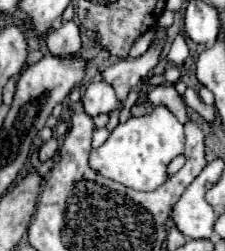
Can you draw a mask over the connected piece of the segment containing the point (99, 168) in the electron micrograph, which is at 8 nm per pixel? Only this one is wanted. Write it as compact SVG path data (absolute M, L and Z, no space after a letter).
M154 106L154 112L150 116L130 118L124 124L118 124L112 130L110 138L100 148L92 150L90 166L96 172L100 172L102 176L124 184L126 188L132 188L132 190L154 190L154 188L158 188L158 186L162 186L166 182L166 178L168 178L166 176L166 166L178 154L184 154L184 128L182 128L182 124L174 118L174 114L166 106Z

